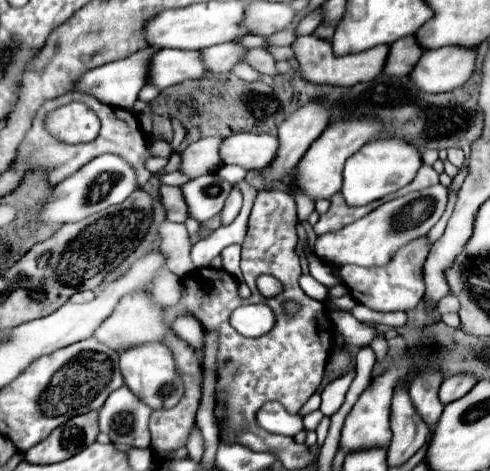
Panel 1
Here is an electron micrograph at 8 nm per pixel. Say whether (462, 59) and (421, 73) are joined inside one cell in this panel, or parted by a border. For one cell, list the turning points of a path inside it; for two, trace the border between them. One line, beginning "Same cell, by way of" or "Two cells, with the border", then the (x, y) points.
Same cell, by way of (434, 73)

